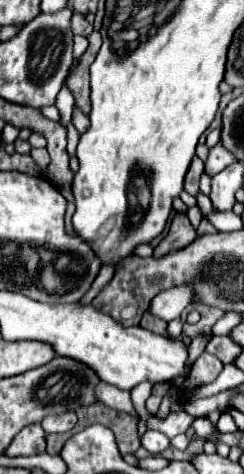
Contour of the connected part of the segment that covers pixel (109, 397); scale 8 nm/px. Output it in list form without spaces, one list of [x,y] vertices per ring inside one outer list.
[[[99,382],[97,388],[95,388],[95,398],[109,406],[109,408],[115,408],[115,410],[123,410],[123,412],[129,412],[133,416],[137,416],[137,412],[133,410],[131,406],[131,394],[117,388],[117,386],[111,386],[111,384],[105,384],[105,382]]]

